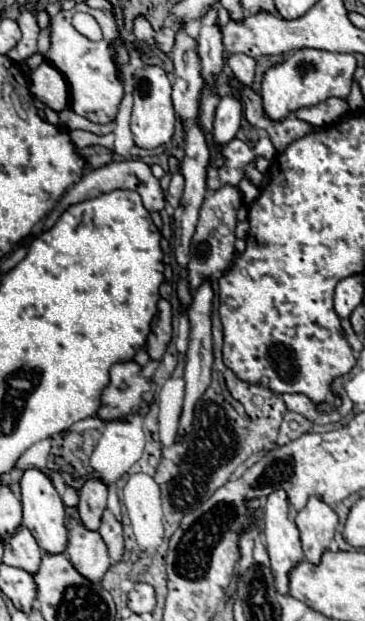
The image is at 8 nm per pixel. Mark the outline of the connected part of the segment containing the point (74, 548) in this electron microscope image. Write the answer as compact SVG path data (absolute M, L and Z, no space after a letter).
M68 520L68 560L90 582L100 582L102 574L110 568L110 556L106 544L98 532L86 530L80 520Z

